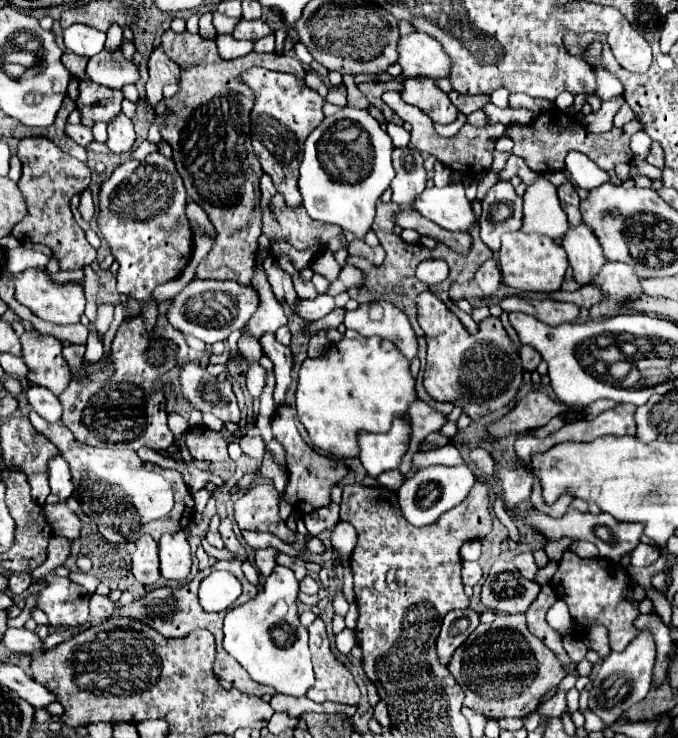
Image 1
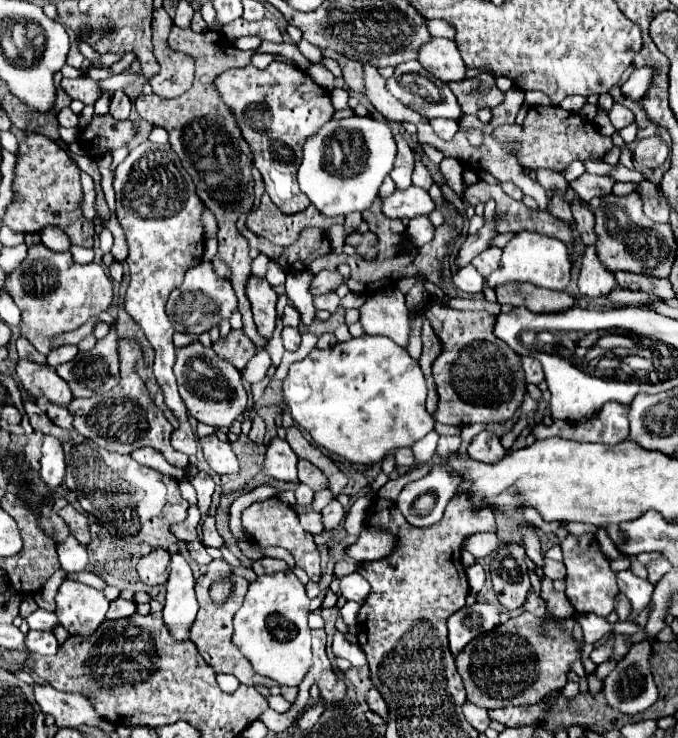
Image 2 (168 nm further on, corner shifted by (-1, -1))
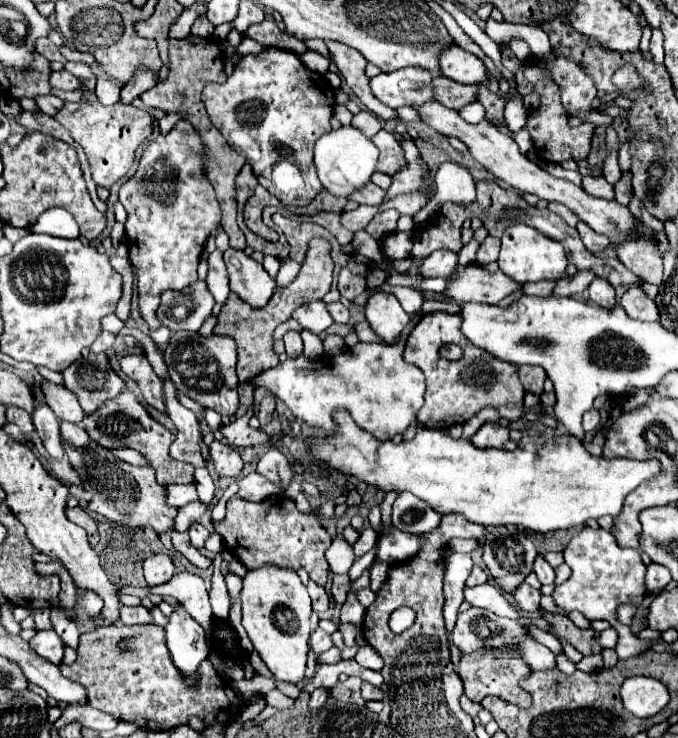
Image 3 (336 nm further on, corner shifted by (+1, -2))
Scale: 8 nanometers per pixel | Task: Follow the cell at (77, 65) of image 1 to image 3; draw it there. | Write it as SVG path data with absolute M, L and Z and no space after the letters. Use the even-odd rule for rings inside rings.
M38 39L36 41L36 51L40 53L40 55L44 55L48 61L60 61L60 63L66 63L66 59L64 59L64 55L58 51L58 47L50 41L50 39Z

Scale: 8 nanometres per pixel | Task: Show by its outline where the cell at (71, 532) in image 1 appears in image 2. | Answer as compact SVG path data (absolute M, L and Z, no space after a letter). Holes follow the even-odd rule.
M70 504L64 506L62 510L58 510L58 514L62 514L62 518L70 524L74 538L76 538L82 546L86 546L86 544L92 542L92 536L90 536L90 524L88 524L88 518L86 518L84 514L80 514L78 510L74 510Z

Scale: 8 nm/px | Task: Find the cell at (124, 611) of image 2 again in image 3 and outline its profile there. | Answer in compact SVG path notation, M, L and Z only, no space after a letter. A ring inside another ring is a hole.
M120 607L120 621L124 625L140 625L140 623L152 623L152 615L146 607Z

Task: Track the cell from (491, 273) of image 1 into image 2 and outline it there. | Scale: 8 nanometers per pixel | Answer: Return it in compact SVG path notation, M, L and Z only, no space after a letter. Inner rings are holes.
M490 246L486 252L478 254L478 258L472 260L472 266L474 266L484 278L488 278L488 276L498 268L498 264L500 264L500 256L502 256L502 248L494 248L494 246Z

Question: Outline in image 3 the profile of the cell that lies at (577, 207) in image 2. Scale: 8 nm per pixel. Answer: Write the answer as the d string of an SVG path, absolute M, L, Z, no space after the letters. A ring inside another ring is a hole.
M582 221L576 225L576 229L578 229L578 233L580 233L580 239L584 241L584 245L586 245L592 253L602 251L602 249L606 249L606 247L610 245L610 239L608 239L608 237L592 231L592 229L590 229L586 223L582 223Z

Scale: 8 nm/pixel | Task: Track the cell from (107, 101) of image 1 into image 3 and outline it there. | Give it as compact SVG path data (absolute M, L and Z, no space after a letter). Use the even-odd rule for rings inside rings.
M68 71L52 73L52 75L50 75L50 85L52 85L54 89L62 89L62 91L74 91L74 89L80 87L78 79L76 79L72 73L68 73Z

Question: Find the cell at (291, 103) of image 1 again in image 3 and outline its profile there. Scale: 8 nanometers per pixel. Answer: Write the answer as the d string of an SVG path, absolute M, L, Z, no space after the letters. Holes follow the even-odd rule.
M266 47L258 55L242 57L226 83L208 83L204 87L202 101L212 123L222 131L226 141L252 165L258 183L266 187L284 207L306 207L322 191L316 177L312 151L316 139L330 131L330 117L336 99L334 89L326 83L326 79L306 69L296 53Z

